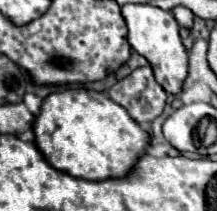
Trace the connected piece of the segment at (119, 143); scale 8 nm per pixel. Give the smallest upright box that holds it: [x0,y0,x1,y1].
[32,89,150,181]

